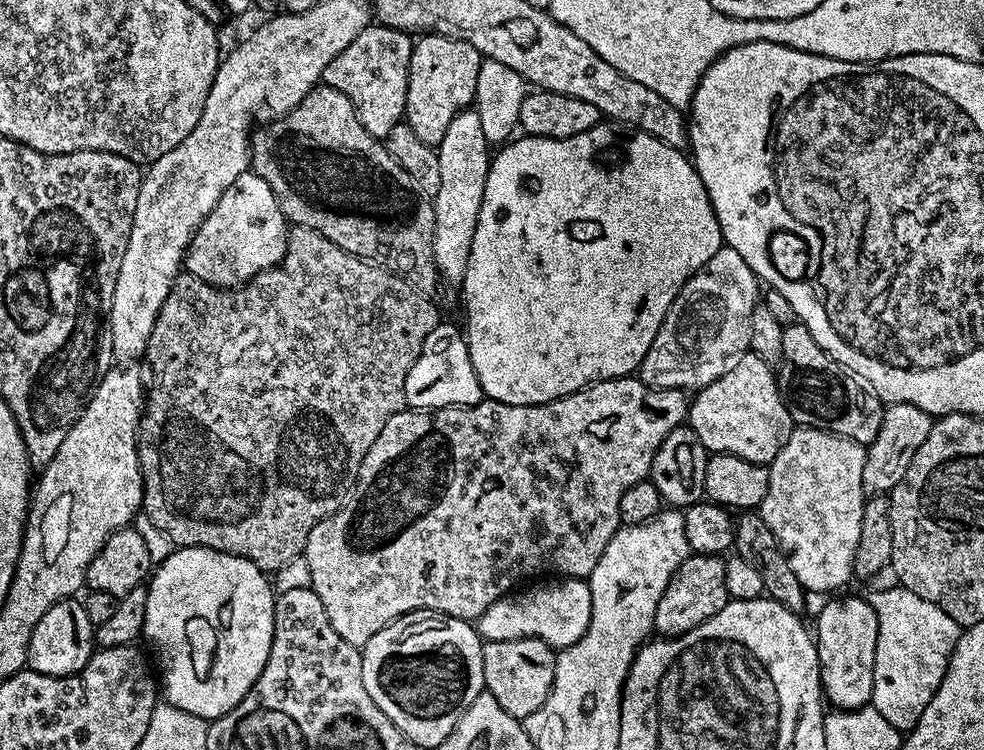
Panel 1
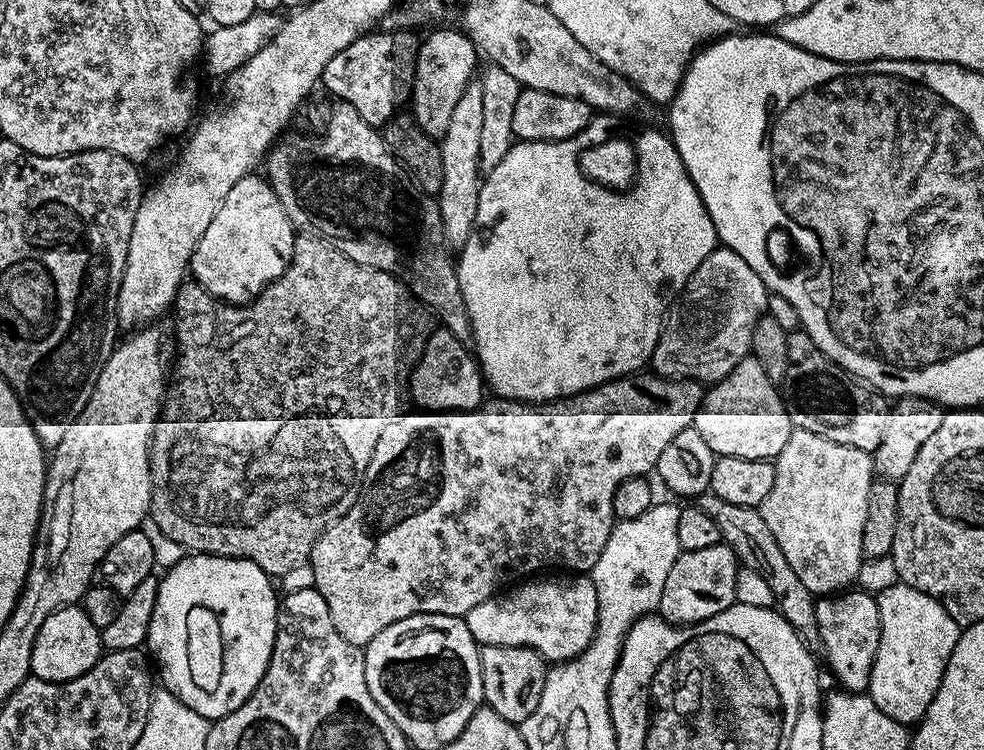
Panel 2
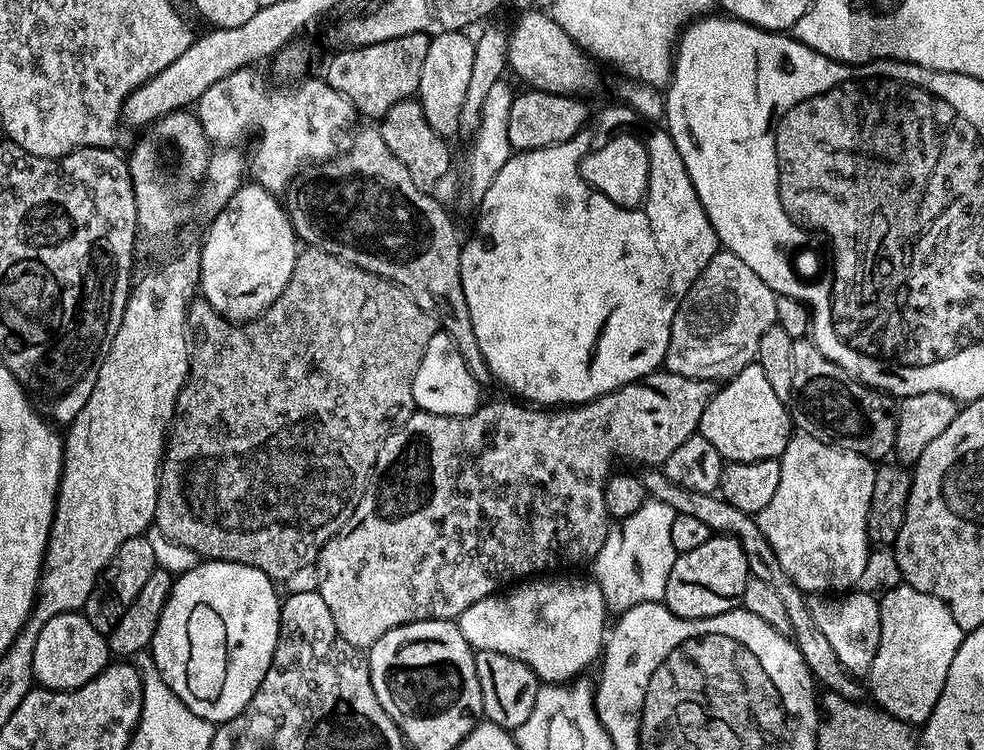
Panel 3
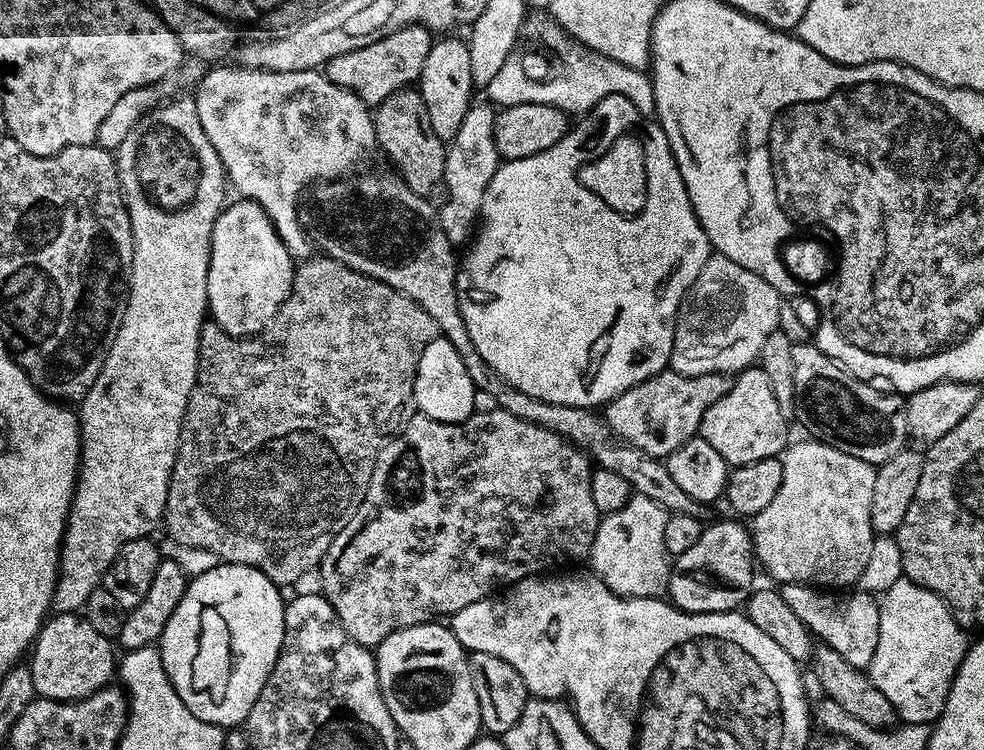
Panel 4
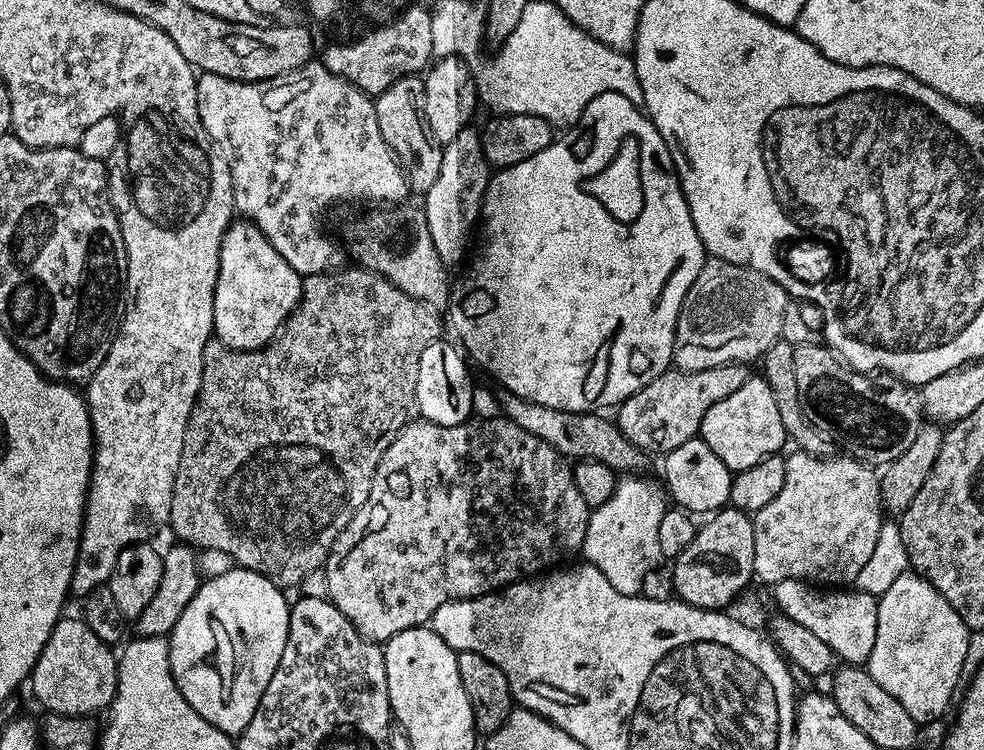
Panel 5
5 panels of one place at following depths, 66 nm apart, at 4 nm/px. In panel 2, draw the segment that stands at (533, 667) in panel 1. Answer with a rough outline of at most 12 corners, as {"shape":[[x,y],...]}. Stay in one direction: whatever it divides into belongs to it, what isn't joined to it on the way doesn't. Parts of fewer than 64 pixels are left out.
{"shape":[[533,648],[480,649],[484,704],[524,723],[549,665]]}

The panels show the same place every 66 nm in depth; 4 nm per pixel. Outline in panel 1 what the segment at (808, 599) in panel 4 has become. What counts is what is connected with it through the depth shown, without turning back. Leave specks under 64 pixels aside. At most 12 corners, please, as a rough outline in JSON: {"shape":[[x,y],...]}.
{"shape":[[828,598],[816,616],[820,687],[836,710],[867,708],[878,614]]}

